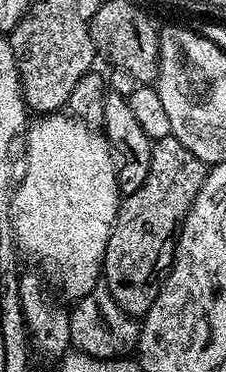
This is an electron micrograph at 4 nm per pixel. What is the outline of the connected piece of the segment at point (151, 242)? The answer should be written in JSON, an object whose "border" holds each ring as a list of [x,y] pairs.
{"border":[[[172,135],[153,142],[151,151],[151,171],[147,179],[143,179],[143,187],[139,191],[124,194],[123,200],[117,206],[117,218],[105,248],[105,264],[103,266],[103,281],[111,291],[113,298],[124,313],[138,319],[144,318],[145,312],[155,303],[161,290],[161,283],[166,273],[173,267],[175,238],[185,217],[195,203],[195,195],[199,195],[199,187],[203,187],[207,166],[200,161],[179,139]]]}

